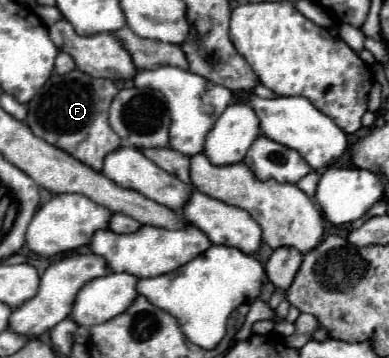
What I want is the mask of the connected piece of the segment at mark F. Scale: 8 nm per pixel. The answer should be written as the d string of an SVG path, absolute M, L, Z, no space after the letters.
M79 69L67 73L65 77L51 75L33 101L27 103L27 125L39 139L57 149L63 149L91 169L101 171L103 159L121 147L121 139L117 133L113 133L113 129L109 129L107 123L107 111L115 95L117 87L111 79L93 79Z

